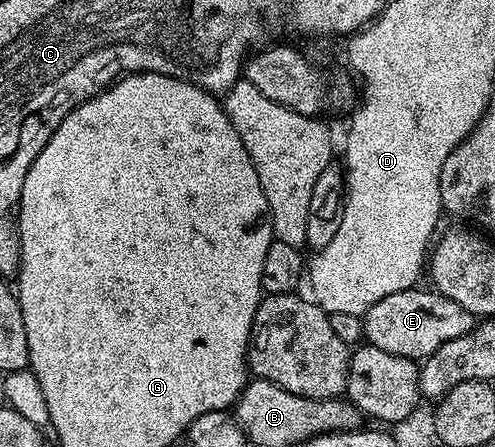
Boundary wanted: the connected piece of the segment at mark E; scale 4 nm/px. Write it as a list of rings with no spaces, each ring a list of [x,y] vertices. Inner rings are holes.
[[[419,289],[393,292],[393,296],[385,296],[385,300],[377,300],[377,304],[367,309],[361,318],[366,345],[381,348],[381,352],[393,352],[393,356],[422,360],[437,352],[441,344],[449,344],[449,340],[465,336],[465,332],[477,325],[476,315],[461,308],[461,304],[449,300],[434,289]]]

